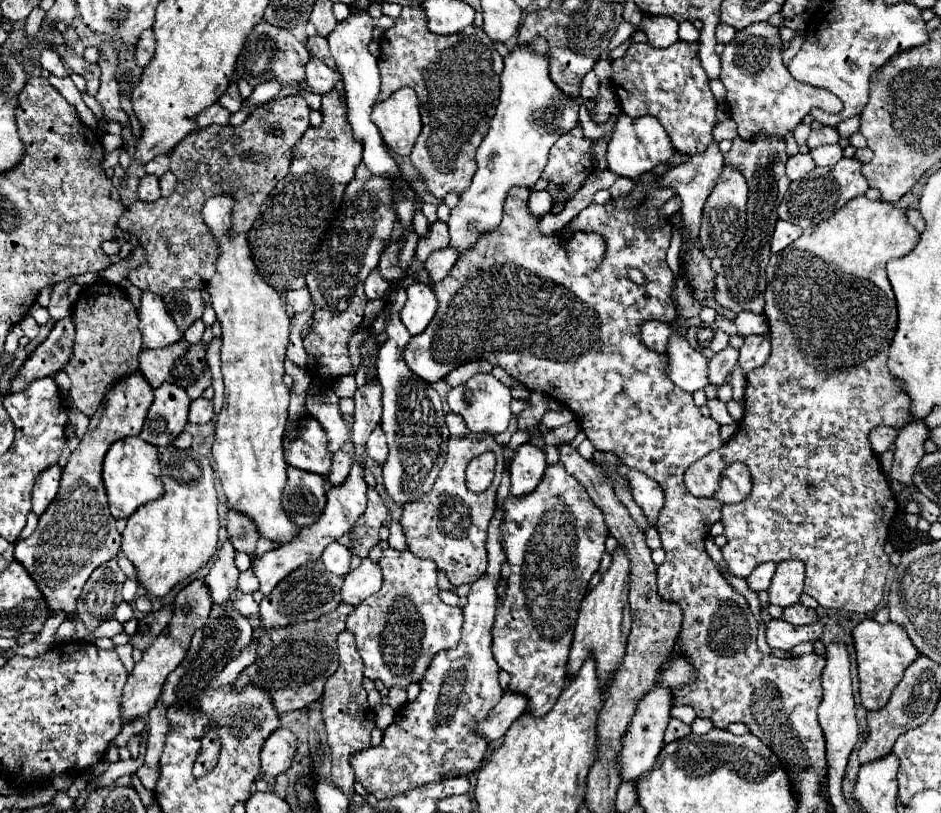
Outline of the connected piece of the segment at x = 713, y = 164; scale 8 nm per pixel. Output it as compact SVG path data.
M717 142L709 144L709 148L703 154L695 154L691 156L685 164L679 164L675 168L671 168L667 174L663 174L661 178L661 186L673 186L677 190L677 194L683 200L683 214L685 214L685 230L687 230L687 238L681 248L683 252L697 242L699 238L699 230L701 230L701 214L703 214L703 206L705 206L705 198L709 196L709 190L713 190L717 178L721 178L721 170L723 170L725 162L723 162L723 154L717 148Z

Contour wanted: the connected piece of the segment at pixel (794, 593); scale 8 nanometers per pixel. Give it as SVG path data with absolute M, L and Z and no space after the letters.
M783 560L777 564L777 572L769 586L769 602L781 608L793 606L799 602L803 594L803 580L805 580L805 566L799 560Z

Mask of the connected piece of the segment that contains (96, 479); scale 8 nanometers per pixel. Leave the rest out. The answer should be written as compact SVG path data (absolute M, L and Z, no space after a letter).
M141 370L121 378L117 386L109 388L101 410L91 418L87 434L81 438L77 450L69 456L67 466L63 468L61 488L53 504L39 518L35 532L27 540L15 544L15 558L29 570L31 578L41 588L51 614L75 612L75 602L81 594L83 584L91 572L117 556L121 548L121 534L115 526L115 518L109 514L107 494L101 480L101 466L109 446L125 436L137 436L145 422L145 414L153 402L153 388L145 382Z

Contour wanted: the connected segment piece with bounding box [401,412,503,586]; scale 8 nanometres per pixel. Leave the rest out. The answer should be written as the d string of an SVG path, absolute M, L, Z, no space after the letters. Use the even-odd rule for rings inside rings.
M449 412L445 418L451 438L449 438L449 452L445 466L441 468L437 482L429 494L425 494L417 502L409 502L403 508L401 526L407 536L409 550L419 558L431 558L441 570L447 572L453 586L459 584L473 584L487 568L487 552L485 552L485 540L487 540L487 524L495 510L495 494L503 476L503 452L501 446L495 442L491 434L473 434L463 418ZM483 452L495 452L497 454L497 472L493 478L493 484L477 494L467 490L465 486L465 468L467 464L477 458Z

